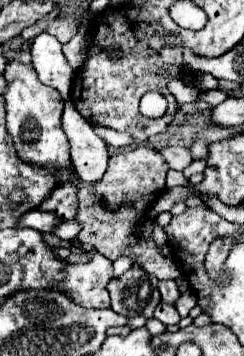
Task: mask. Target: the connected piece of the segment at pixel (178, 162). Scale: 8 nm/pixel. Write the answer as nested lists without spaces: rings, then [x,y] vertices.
[[[172,146],[172,148],[164,148],[160,150],[166,164],[172,168],[172,170],[184,170],[190,162],[192,162],[192,154],[190,150],[186,148],[180,148],[180,146]]]

